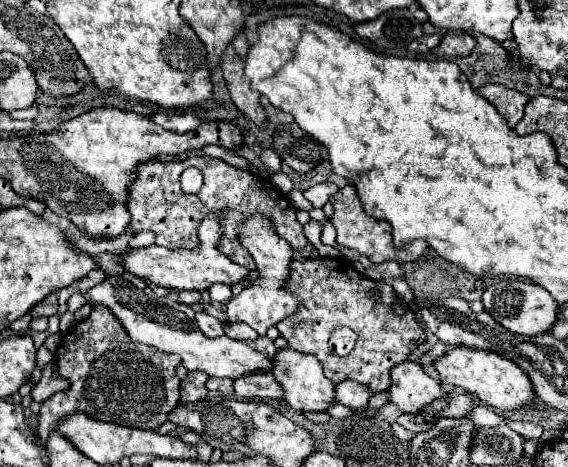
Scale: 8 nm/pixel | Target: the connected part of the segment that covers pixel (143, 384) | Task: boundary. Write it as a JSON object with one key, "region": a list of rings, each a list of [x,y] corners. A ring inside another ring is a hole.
{"region":[[[94,307],[90,317],[78,323],[72,329],[72,333],[64,337],[64,347],[58,351],[56,359],[56,369],[70,383],[70,387],[66,391],[58,391],[56,395],[52,395],[42,403],[40,425],[38,425],[40,443],[46,443],[56,421],[76,411],[82,411],[98,421],[110,421],[126,427],[152,429],[152,431],[156,431],[162,423],[168,421],[168,413],[180,403],[180,379],[176,377],[176,367],[180,365],[180,357],[170,353],[160,353],[150,345],[118,341],[118,339],[130,339],[130,337],[124,333],[120,321],[116,321],[116,317],[112,317],[112,313],[108,313],[108,309],[104,307]]]}

